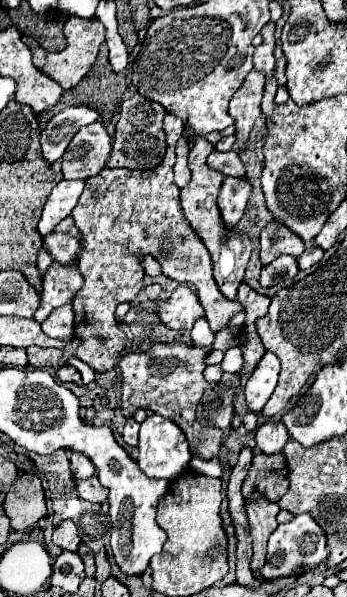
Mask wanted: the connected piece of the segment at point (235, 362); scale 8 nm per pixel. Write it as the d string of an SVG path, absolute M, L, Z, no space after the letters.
M239 346L230 348L225 352L221 367L224 372L237 374L244 366L242 351Z

